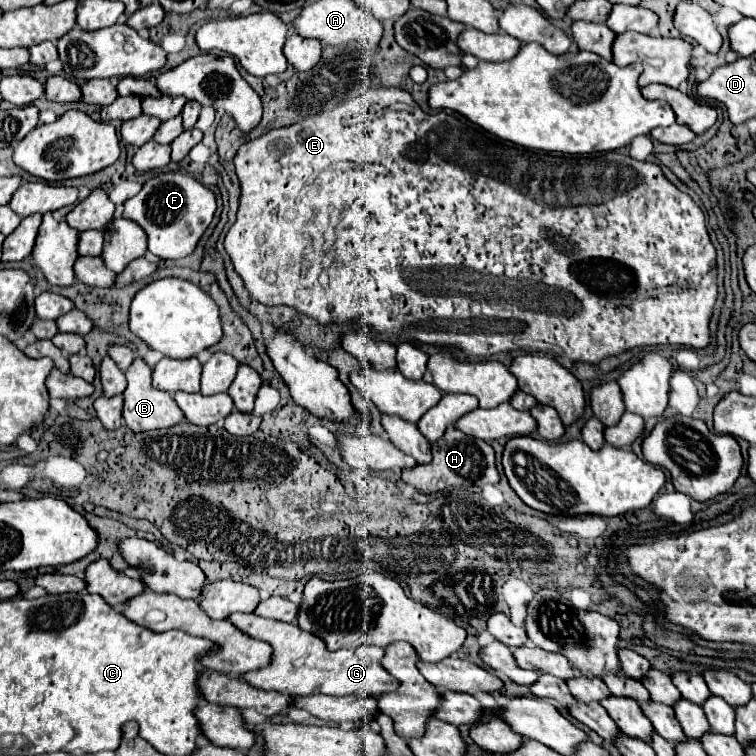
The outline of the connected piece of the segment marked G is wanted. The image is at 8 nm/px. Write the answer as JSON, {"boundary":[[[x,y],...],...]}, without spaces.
{"boundary":[[[230,614],[228,620],[248,634],[250,638],[264,640],[272,646],[272,660],[268,666],[242,674],[242,680],[260,690],[276,690],[286,696],[310,696],[310,694],[332,694],[332,696],[378,696],[398,688],[398,682],[380,666],[382,648],[362,644],[358,648],[342,648],[330,652],[326,644],[310,634],[302,632],[296,624],[260,618],[256,614]]]}

